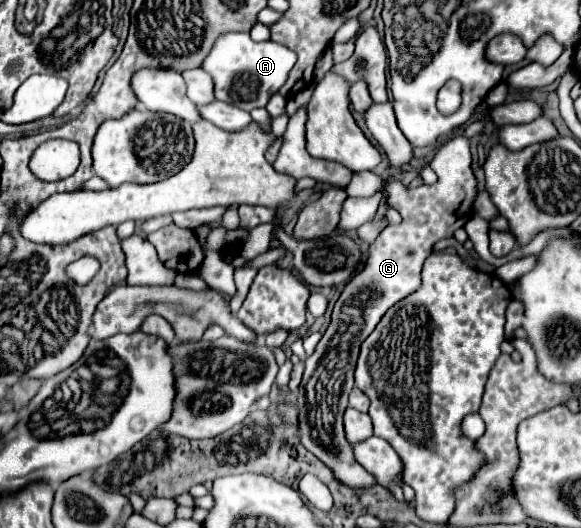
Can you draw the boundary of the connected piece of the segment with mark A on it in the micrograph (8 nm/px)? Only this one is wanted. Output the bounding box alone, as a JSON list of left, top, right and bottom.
[202,32,296,112]

